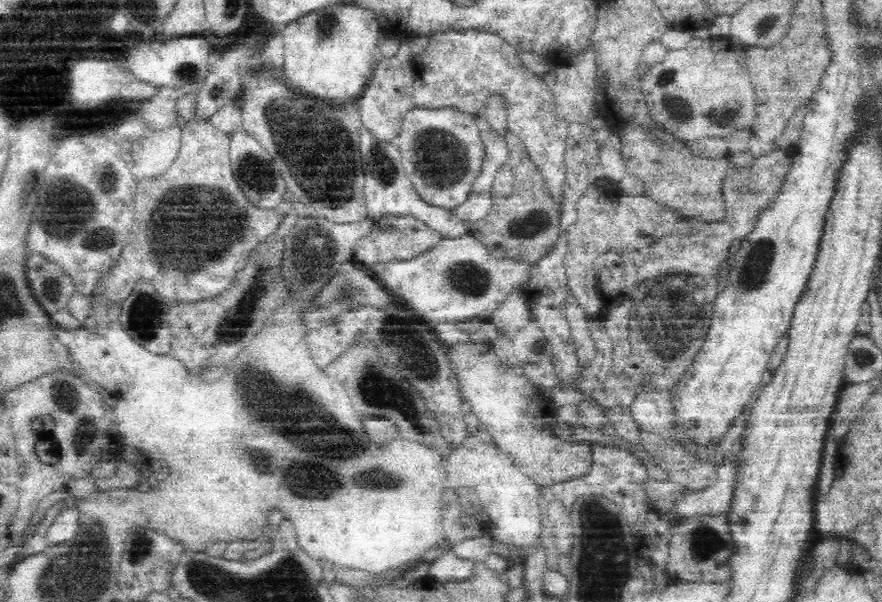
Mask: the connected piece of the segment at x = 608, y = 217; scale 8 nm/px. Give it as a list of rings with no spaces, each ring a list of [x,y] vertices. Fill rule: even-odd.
[[[595,181],[580,196],[575,206],[578,210],[578,222],[566,229],[568,252],[563,269],[566,270],[568,288],[576,296],[586,316],[601,313],[600,293],[592,287],[586,287],[595,279],[594,261],[599,254],[614,249],[616,252],[638,251],[645,255],[659,239],[696,239],[699,242],[707,235],[707,232],[700,234],[700,226],[706,224],[698,216],[686,216],[666,204],[662,210],[658,210],[660,202],[650,200],[650,196],[642,196],[642,206],[638,206],[638,196],[623,194],[616,188],[602,187]]]

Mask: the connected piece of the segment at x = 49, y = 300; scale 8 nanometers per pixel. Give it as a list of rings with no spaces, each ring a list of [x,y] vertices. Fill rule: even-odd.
[[[26,254],[24,276],[30,294],[46,312],[66,311],[75,290],[68,275],[60,272],[60,267],[40,255]]]

